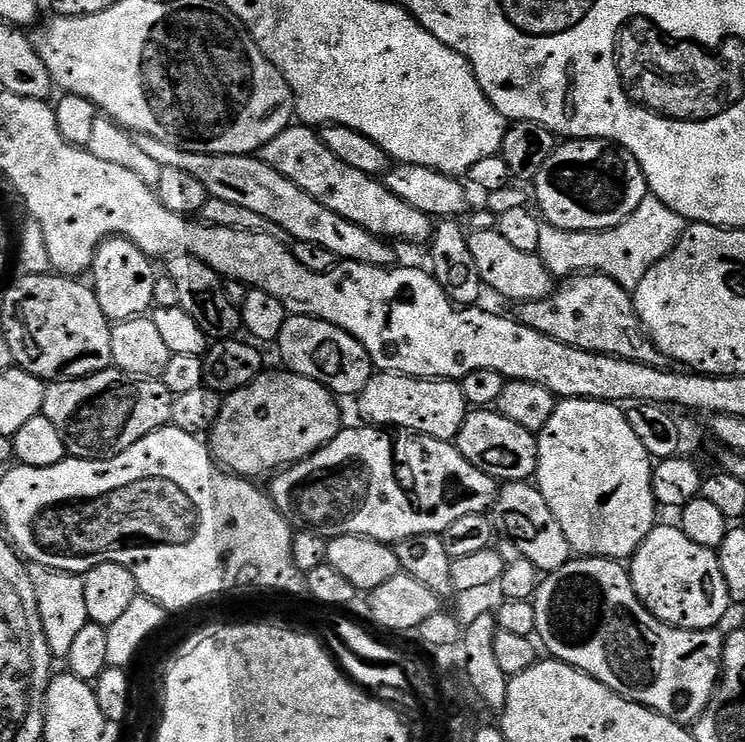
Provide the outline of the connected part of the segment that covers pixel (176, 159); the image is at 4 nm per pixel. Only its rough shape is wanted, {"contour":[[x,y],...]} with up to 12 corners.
{"contour":[[137,135],[160,169],[186,170],[209,197],[386,268],[387,239],[326,210],[259,155],[211,156]]}

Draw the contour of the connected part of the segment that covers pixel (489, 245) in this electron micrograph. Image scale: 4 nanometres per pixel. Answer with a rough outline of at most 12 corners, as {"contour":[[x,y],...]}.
{"contour":[[495,228],[467,233],[485,289],[541,300],[554,277]]}

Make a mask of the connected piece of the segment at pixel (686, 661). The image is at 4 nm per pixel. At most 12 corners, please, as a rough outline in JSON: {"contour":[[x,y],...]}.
{"contour":[[573,558],[532,600],[549,657],[695,725],[725,633],[658,619],[621,561]]}

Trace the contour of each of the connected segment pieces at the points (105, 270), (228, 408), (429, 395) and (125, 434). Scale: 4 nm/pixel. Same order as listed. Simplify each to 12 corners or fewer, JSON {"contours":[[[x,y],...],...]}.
{"contours":[[[134,242],[101,244],[90,287],[109,322],[154,305],[153,261]],[[297,372],[227,393],[217,464],[267,477],[342,431],[337,397]],[[377,371],[361,421],[455,441],[470,405],[455,380]],[[163,379],[58,380],[42,415],[68,456],[109,460],[172,422]]]}

